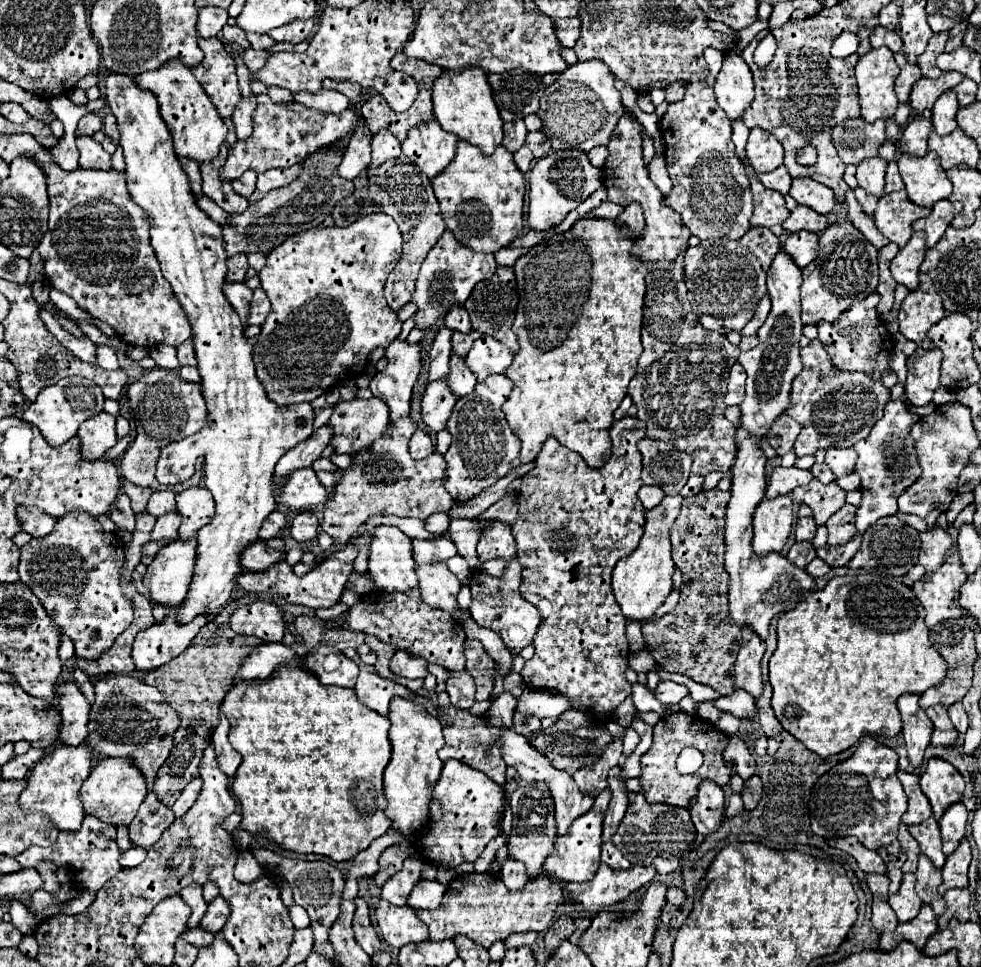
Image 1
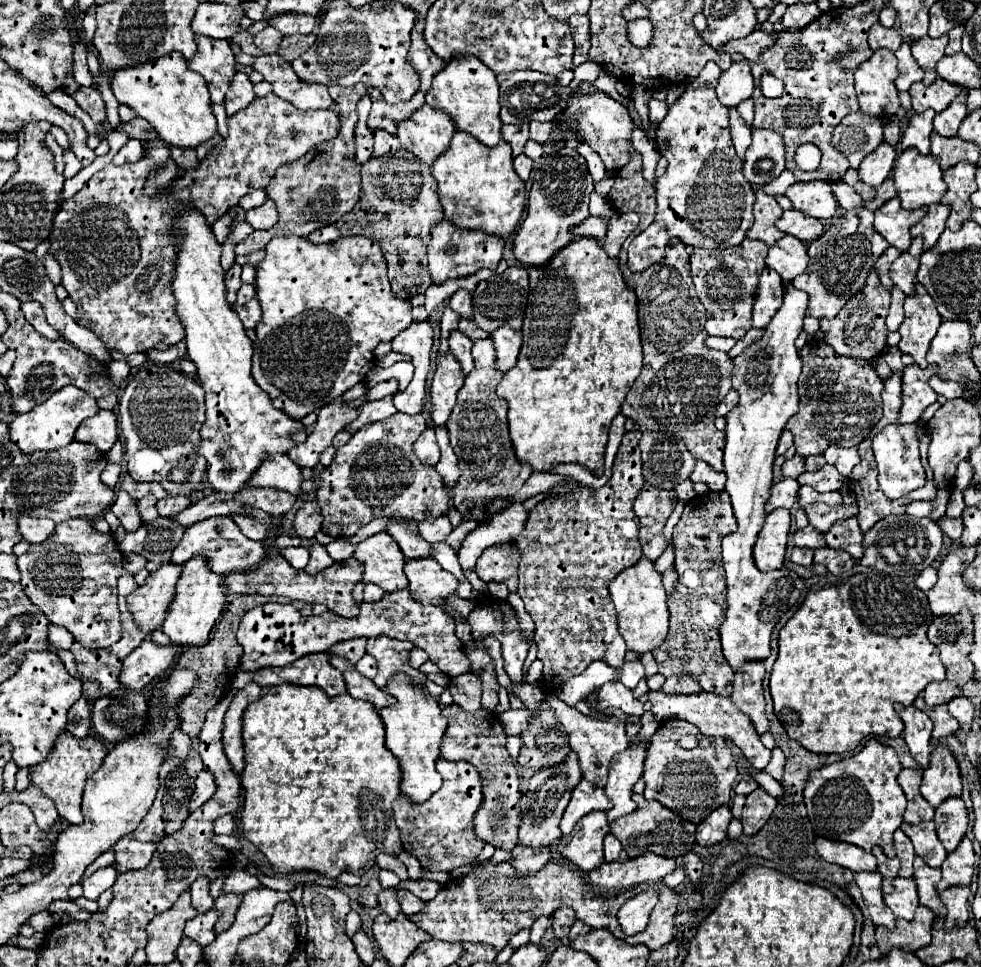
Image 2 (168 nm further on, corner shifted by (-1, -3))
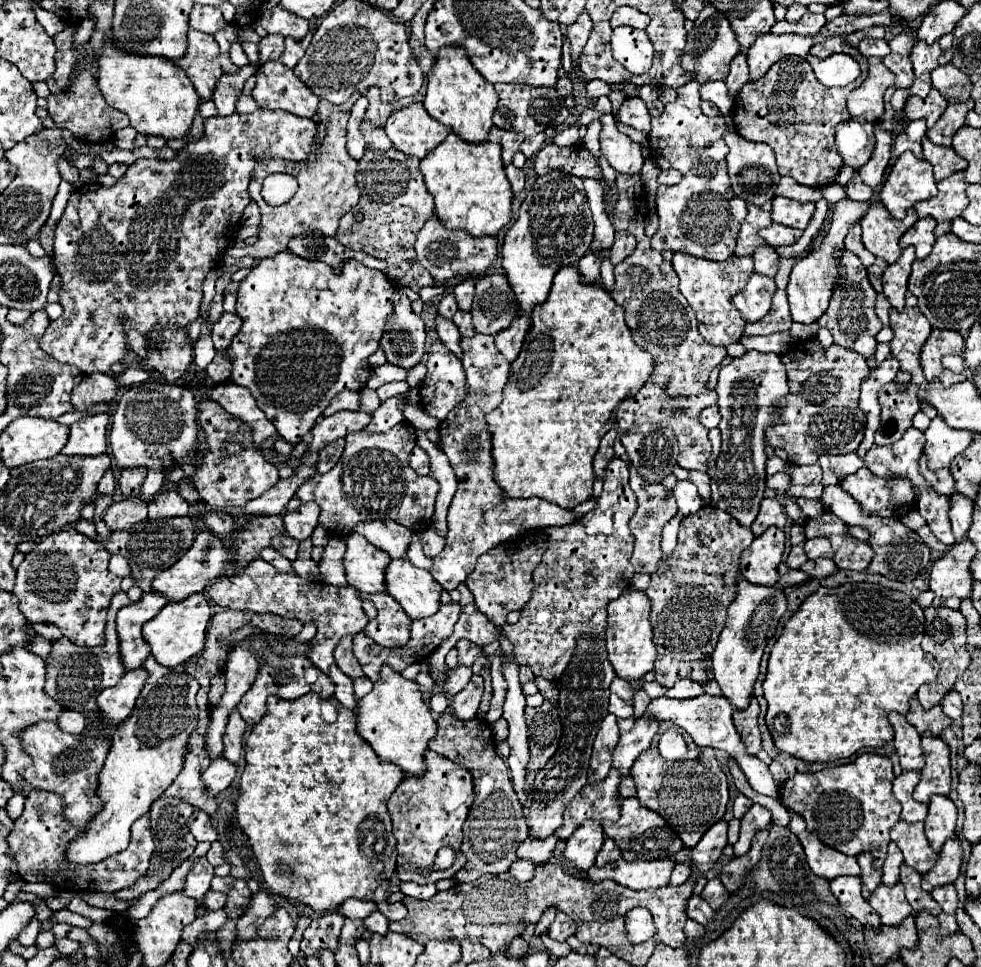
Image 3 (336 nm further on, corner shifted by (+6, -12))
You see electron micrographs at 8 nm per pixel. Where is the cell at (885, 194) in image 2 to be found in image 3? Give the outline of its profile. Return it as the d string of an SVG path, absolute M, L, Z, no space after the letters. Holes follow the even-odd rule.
M851 199L839 201L833 207L833 217L831 217L829 231L823 237L823 243L819 245L819 249L809 251L803 259L799 259L793 265L789 285L787 285L787 297L789 297L789 307L791 307L793 321L809 325L809 323L815 323L825 313L825 309L829 307L833 289L835 289L835 285L839 281L839 275L841 275L841 267L839 267L837 261L839 261L839 255L845 251L845 245L843 245L845 235L855 223L861 221L861 215L865 215L871 205L873 205L873 201L861 201L861 203L855 203Z

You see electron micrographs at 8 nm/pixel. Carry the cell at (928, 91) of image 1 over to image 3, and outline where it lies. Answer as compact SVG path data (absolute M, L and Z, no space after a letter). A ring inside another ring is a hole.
M931 89L929 95L925 99L917 97L917 95L911 95L905 103L905 115L907 119L925 119L927 121L927 127L933 127L935 121L941 117L941 113L947 109L947 99L937 91L937 89Z

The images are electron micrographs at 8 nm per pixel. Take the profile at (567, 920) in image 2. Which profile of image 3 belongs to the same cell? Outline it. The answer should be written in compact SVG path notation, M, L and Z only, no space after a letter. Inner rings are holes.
M557 913L557 917L555 917L555 921L551 923L551 927L549 927L549 937L551 939L557 939L557 941L565 941L569 935L573 935L575 933L575 925L573 925L573 919L571 917L567 917L565 913Z

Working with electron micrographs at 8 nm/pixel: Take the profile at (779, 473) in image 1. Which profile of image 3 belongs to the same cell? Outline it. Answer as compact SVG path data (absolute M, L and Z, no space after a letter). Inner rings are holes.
M763 499L761 501L761 509L759 509L755 523L751 525L751 531L755 535L761 535L769 525L775 525L779 529L785 527L785 511L777 499Z

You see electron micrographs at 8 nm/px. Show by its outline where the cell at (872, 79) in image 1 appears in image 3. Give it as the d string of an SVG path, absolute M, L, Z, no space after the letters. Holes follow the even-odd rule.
M871 57L867 79L847 97L847 109L851 117L863 117L871 123L877 123L883 115L883 95L893 81L895 75L883 65L883 61L879 57Z

